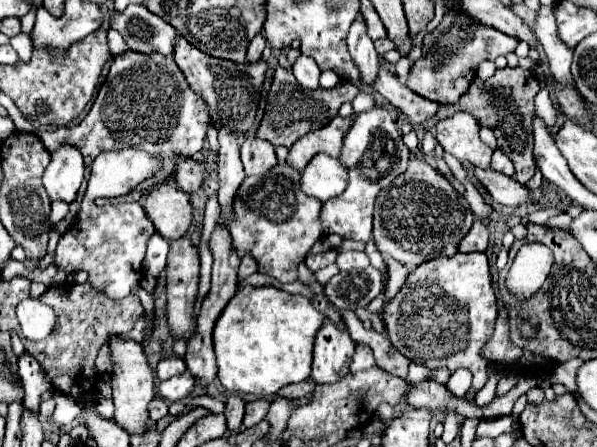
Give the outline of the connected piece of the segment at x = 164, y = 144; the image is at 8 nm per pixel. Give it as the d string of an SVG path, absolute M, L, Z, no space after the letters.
M123 51L115 55L111 63L111 71L101 85L97 99L87 113L87 117L75 125L75 127L59 127L55 131L37 131L37 137L45 143L45 147L53 153L59 147L73 145L81 151L85 163L84 181L79 189L79 197L75 203L69 205L67 217L55 225L59 233L65 233L73 221L77 219L81 199L85 195L91 163L101 151L113 151L113 149L127 149L127 147L137 147L143 151L149 151L153 155L161 155L165 159L165 167L149 179L149 183L141 183L137 191L131 191L127 197L98 198L95 203L98 206L112 203L139 201L141 195L145 195L153 185L167 181L173 171L175 163L179 157L191 157L197 151L201 151L203 141L205 141L205 131L209 125L209 109L205 99L201 99L185 81L185 75L173 61L173 57L165 57L161 53L137 53L137 51Z

